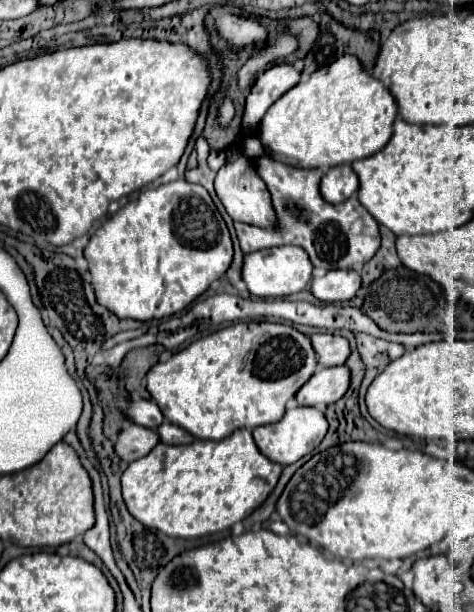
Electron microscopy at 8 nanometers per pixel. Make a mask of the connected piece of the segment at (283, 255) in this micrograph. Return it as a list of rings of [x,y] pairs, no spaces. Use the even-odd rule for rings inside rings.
[[[281,245],[275,249],[263,249],[251,255],[245,255],[243,263],[243,281],[247,283],[247,289],[255,297],[287,297],[293,293],[299,293],[307,289],[313,277],[313,263],[305,249],[293,247],[293,245]]]

